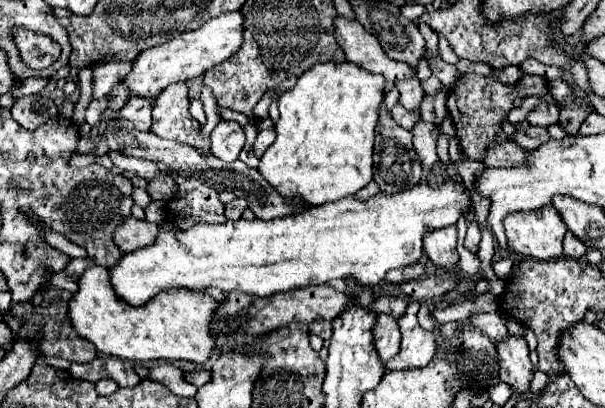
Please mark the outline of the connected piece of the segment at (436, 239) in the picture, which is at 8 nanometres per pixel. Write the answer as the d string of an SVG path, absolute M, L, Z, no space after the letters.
M457 226L453 228L437 228L437 232L427 232L423 240L423 250L431 258L433 264L441 268L451 268L459 262L459 254L455 250L457 244Z

